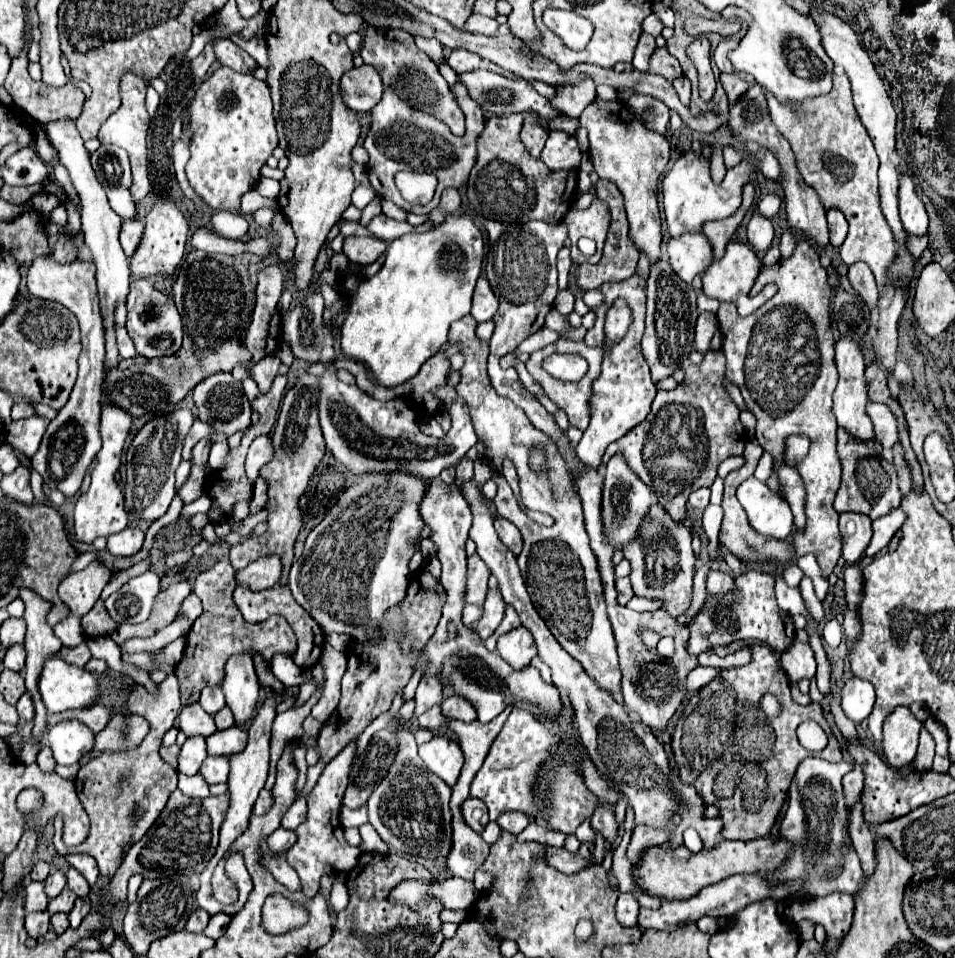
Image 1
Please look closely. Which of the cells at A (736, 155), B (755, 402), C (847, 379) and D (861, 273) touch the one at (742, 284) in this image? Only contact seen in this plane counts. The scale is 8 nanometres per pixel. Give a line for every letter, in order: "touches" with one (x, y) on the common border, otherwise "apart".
A: apart
B: touches (754, 281)
C: apart
D: apart

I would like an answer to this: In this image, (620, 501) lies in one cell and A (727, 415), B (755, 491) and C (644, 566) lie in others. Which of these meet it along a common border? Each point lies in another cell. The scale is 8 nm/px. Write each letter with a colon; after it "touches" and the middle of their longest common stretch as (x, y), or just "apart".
A: touches (638, 477)
B: apart
C: touches (639, 527)

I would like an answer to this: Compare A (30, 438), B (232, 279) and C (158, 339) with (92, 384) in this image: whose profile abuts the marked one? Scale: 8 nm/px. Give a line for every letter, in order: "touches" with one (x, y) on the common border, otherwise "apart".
A: touches (40, 440)
B: touches (102, 382)
C: apart

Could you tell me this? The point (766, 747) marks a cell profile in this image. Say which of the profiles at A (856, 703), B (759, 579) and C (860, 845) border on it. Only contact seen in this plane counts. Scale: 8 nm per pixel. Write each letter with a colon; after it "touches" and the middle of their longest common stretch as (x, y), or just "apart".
A: apart
B: touches (768, 646)
C: apart

